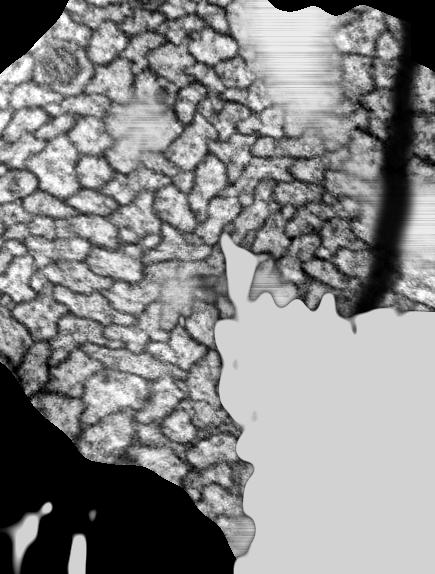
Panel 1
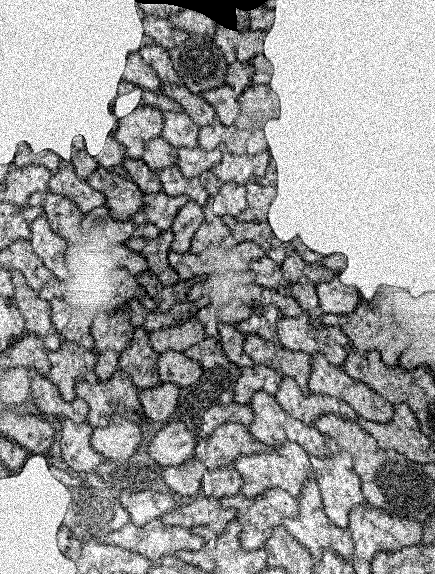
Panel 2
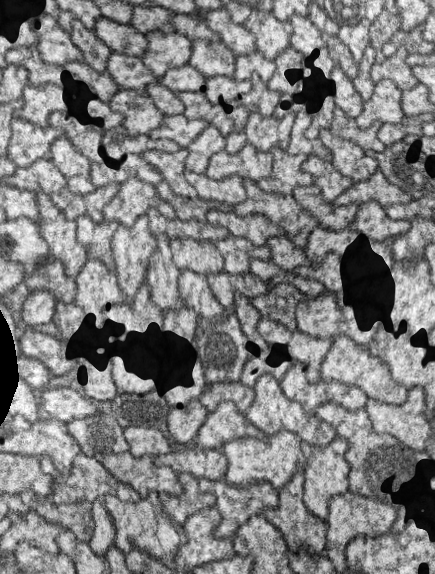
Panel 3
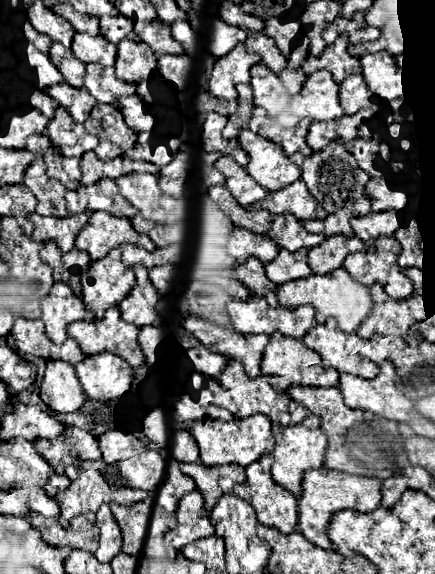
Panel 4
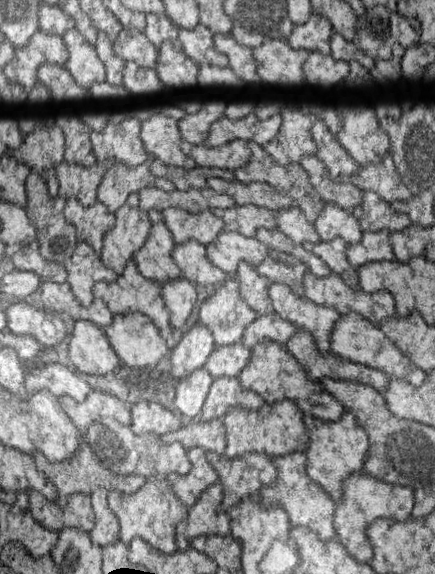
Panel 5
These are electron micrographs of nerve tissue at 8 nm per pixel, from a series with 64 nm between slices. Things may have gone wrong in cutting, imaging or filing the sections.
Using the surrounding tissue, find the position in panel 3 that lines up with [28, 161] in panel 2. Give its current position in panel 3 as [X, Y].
[45, 79]

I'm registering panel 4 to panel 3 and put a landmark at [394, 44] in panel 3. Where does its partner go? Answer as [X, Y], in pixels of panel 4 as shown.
[337, 30]

